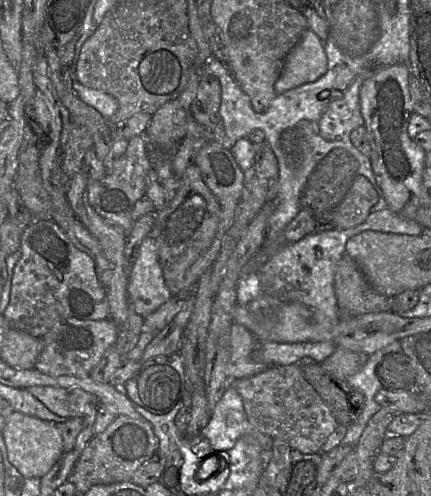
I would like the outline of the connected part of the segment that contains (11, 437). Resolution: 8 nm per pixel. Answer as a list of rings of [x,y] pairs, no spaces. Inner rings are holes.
[[[13,412],[2,431],[6,452],[12,464],[24,478],[43,477],[58,461],[63,451],[63,438],[57,423]]]

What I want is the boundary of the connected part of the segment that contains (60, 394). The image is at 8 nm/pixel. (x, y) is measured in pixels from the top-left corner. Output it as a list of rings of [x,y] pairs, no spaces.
[[[48,386],[26,388],[42,402],[52,413],[65,418],[84,417],[97,412],[97,398],[81,389],[63,389]]]

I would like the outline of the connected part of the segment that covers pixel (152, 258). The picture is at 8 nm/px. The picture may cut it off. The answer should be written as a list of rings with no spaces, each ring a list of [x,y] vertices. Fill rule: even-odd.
[[[151,235],[140,244],[128,277],[127,294],[131,307],[143,318],[172,297],[163,278],[156,242]]]

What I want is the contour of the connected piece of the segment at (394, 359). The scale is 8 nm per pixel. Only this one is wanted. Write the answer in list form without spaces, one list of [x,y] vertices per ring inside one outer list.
[[[403,352],[384,356],[377,366],[377,375],[388,390],[408,389],[411,385],[414,387],[414,371]]]

